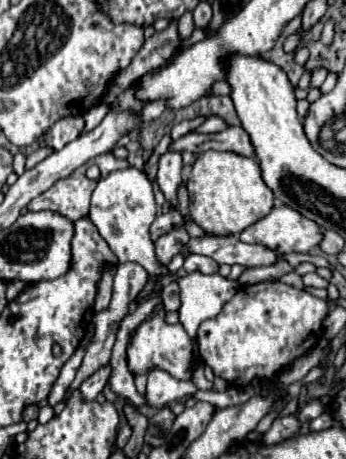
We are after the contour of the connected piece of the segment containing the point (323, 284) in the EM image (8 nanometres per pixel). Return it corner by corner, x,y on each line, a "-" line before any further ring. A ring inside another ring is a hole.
312,272
312,274
306,274
302,280
304,280
304,286
306,286
306,288
328,288
328,280
320,278
316,272

